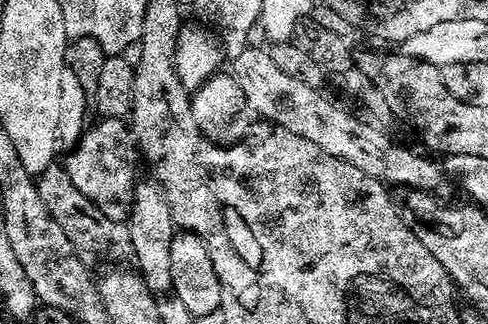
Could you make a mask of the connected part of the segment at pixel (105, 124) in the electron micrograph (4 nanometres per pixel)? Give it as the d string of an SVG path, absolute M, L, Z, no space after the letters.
M100 118L86 128L79 136L79 142L66 156L65 166L69 181L113 221L127 221L131 218L131 206L135 200L135 159L137 144L132 128L126 118Z

